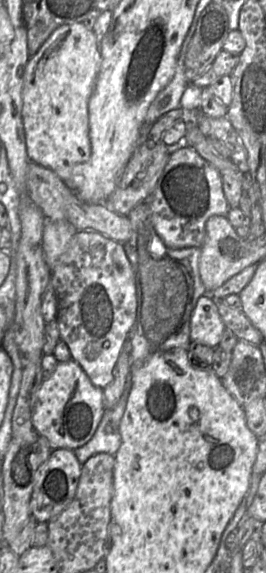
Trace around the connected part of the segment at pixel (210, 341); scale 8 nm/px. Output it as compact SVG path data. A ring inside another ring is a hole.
M202 295L192 312L190 338L215 349L226 329L212 295Z

